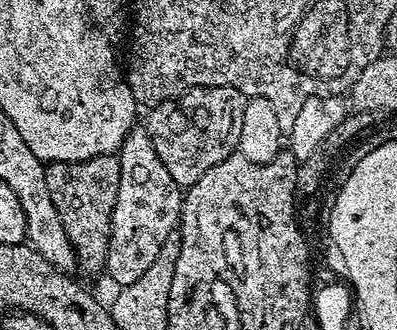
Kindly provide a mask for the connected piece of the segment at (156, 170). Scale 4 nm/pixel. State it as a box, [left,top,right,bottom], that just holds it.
[107,127,183,286]

